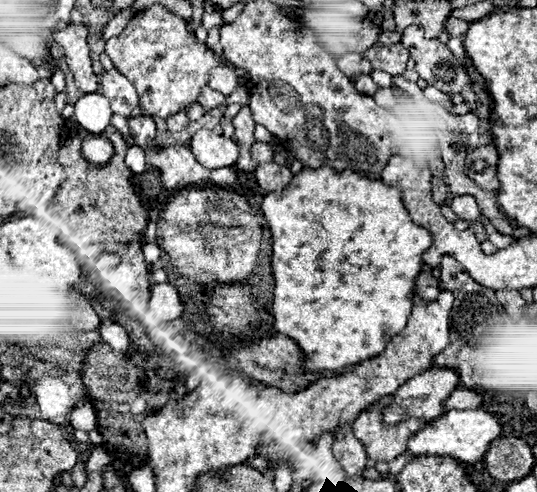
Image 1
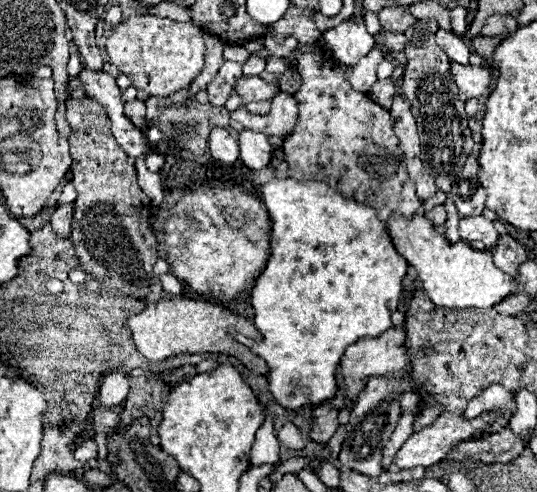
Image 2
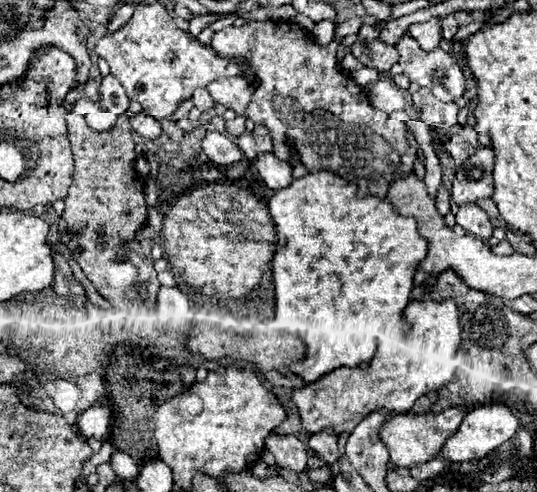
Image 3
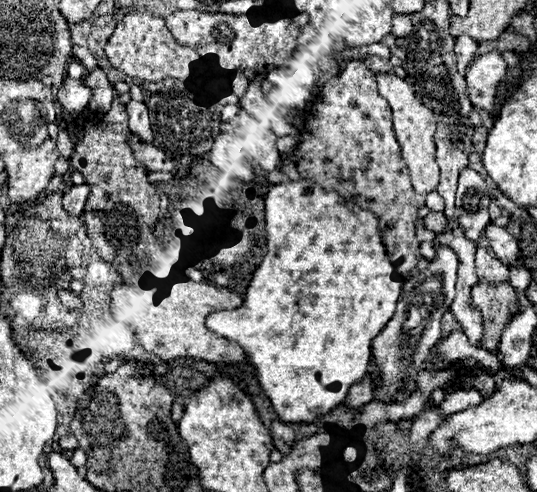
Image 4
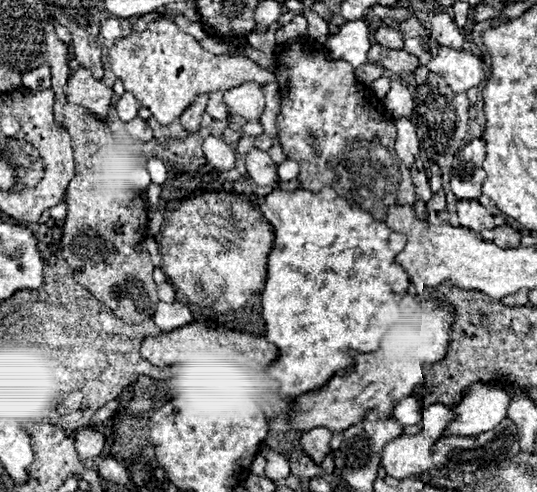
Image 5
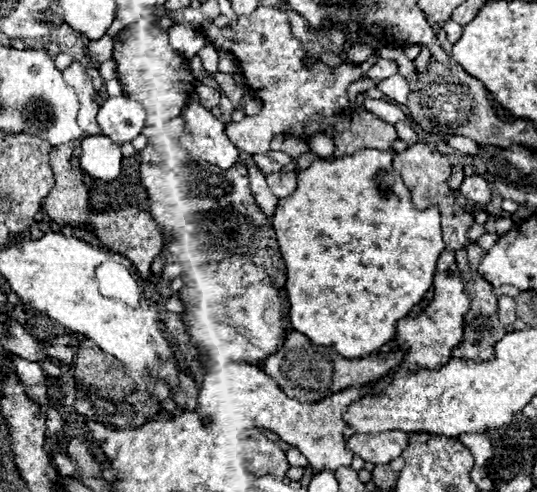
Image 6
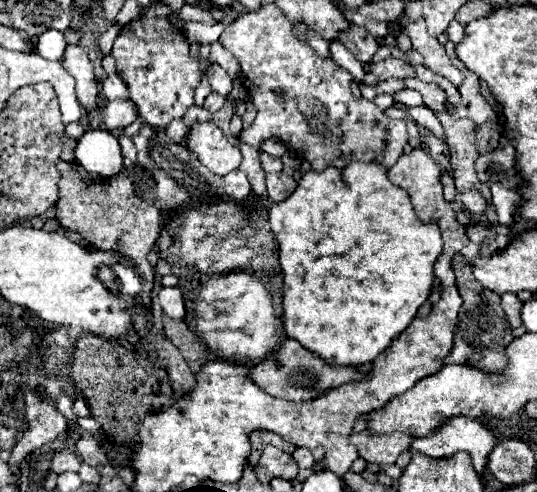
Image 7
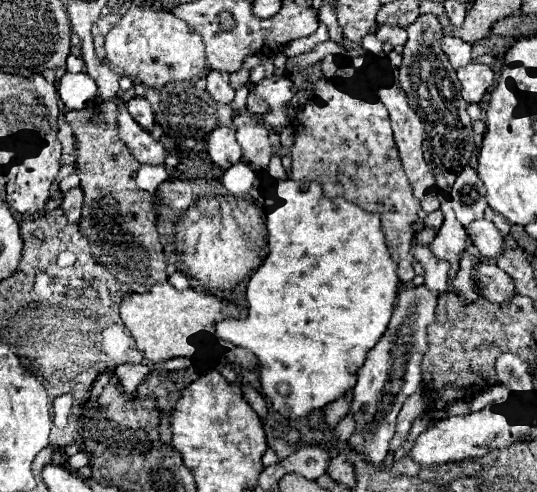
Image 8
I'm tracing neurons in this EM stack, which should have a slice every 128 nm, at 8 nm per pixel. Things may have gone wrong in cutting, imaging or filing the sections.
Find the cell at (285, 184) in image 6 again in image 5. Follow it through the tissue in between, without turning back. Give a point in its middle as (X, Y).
(263, 171)

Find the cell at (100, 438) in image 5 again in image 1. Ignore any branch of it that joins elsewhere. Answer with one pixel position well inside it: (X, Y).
(85, 417)

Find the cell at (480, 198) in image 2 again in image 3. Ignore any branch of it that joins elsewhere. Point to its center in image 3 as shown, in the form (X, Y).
(476, 180)

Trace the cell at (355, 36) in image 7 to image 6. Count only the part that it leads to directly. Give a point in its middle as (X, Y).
(358, 54)

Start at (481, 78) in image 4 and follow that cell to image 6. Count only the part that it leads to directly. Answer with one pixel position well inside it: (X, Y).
(379, 5)

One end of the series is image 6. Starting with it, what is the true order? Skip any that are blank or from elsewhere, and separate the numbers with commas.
6, 7, 1, 3, 5, 2, 8, 4

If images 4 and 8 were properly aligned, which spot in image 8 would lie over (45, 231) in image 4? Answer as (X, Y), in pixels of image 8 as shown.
(49, 227)

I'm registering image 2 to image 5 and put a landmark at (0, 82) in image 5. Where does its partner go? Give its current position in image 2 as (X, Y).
(0, 72)

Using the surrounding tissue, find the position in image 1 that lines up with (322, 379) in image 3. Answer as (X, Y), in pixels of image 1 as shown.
(305, 374)

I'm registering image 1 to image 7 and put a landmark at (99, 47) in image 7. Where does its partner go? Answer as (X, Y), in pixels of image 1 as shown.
(94, 43)

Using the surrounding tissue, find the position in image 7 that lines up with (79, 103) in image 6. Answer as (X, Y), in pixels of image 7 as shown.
(78, 99)

